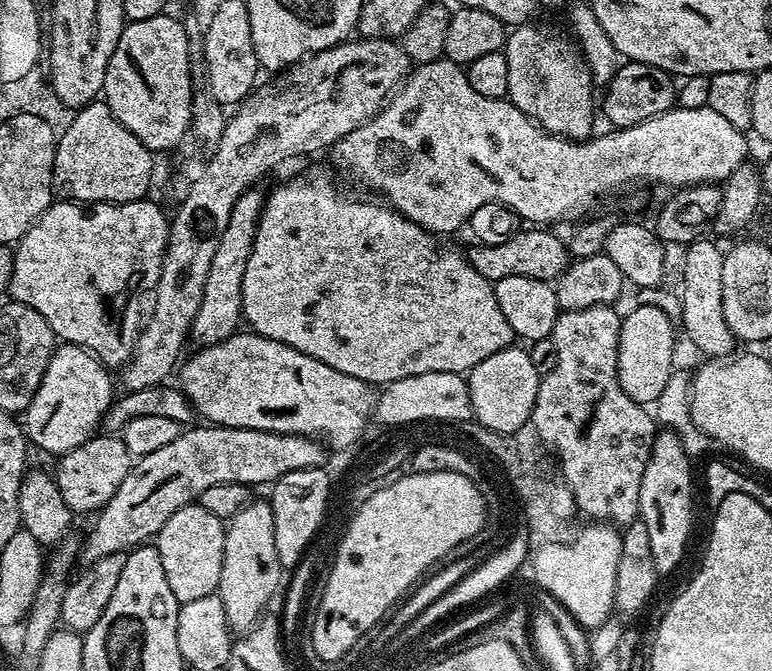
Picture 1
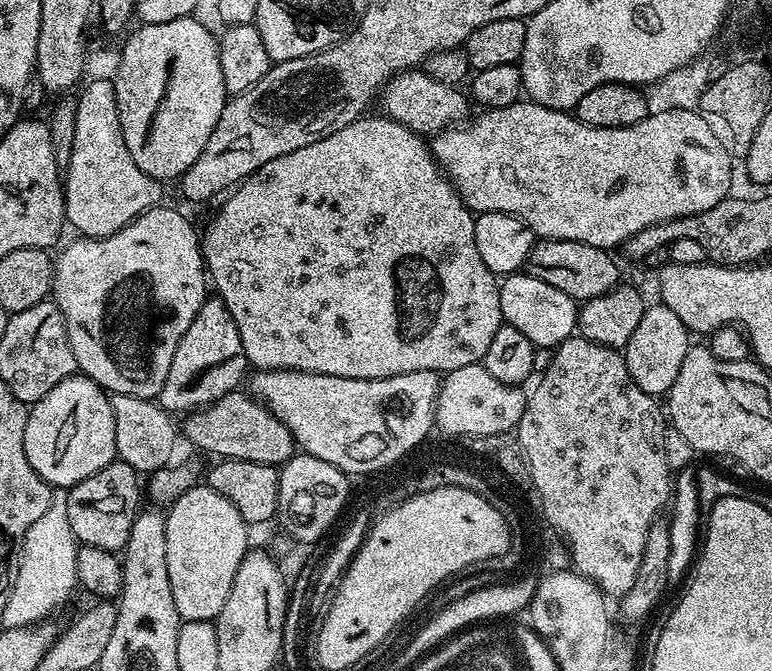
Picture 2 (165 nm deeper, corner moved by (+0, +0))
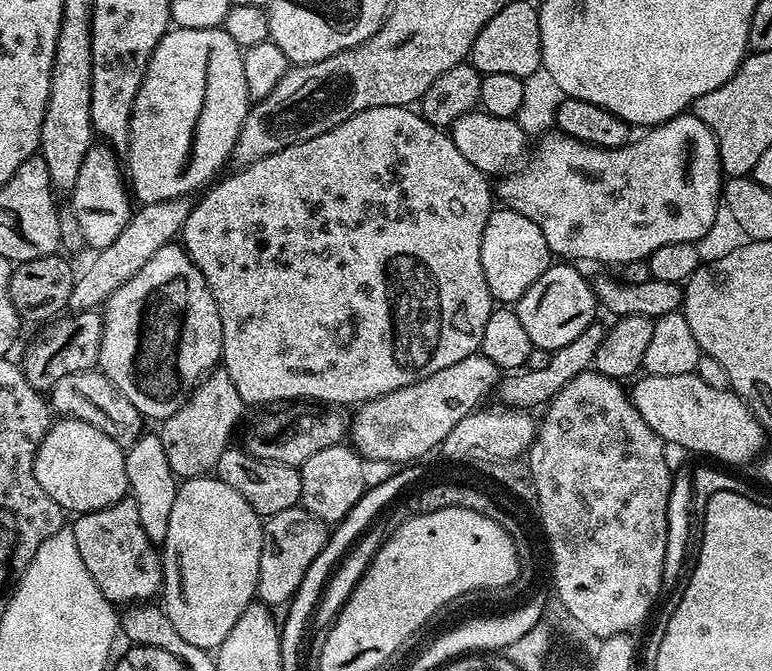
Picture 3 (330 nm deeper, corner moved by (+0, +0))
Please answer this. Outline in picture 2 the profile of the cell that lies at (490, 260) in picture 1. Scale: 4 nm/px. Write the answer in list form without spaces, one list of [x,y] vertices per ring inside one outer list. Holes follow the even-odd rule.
[[[537,239],[528,255],[526,271],[529,276],[562,290],[562,294],[570,294],[572,300],[583,302],[598,298],[621,283],[620,268],[608,256],[611,255],[605,249],[586,246],[586,242]]]

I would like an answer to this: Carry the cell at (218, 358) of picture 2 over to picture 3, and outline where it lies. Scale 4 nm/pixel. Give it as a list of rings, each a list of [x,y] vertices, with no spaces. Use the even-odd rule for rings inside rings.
[[[223,370],[208,373],[200,387],[189,396],[188,401],[158,428],[162,450],[170,458],[170,466],[177,478],[206,476],[215,469],[218,458],[233,443],[232,431],[244,416],[246,405],[238,394],[230,374]]]

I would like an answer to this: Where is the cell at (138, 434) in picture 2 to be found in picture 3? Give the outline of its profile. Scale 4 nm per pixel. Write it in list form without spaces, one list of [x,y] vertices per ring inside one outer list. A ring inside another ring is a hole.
[[[89,370],[87,372],[76,372],[73,376],[67,378],[58,378],[58,382],[50,389],[50,408],[56,414],[71,414],[75,419],[85,420],[94,426],[98,426],[98,430],[102,430],[106,434],[110,434],[110,438],[114,438],[114,442],[118,442],[120,447],[127,450],[134,441],[141,436],[142,417],[140,411],[134,406],[134,402],[130,402],[130,398],[126,398],[126,394],[122,394],[122,390],[118,390],[110,381],[105,378],[103,372],[99,370]]]

